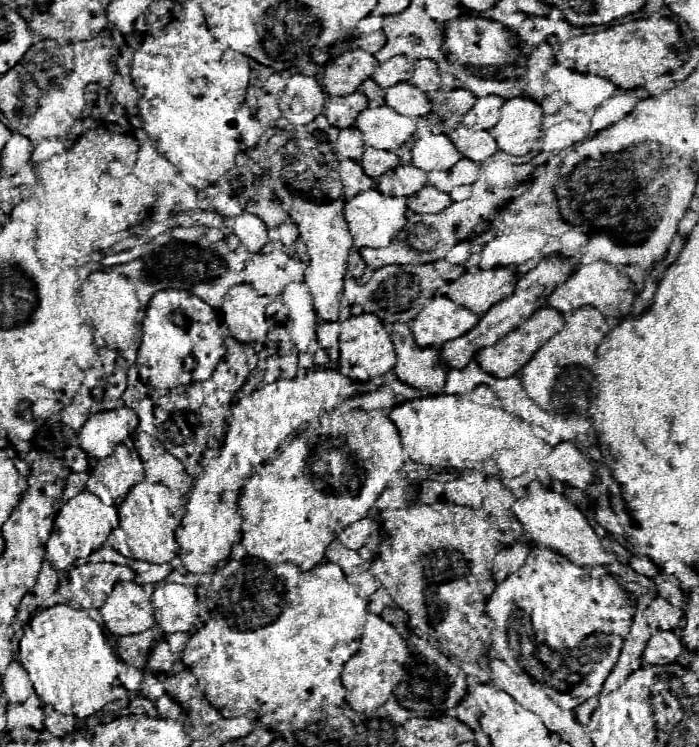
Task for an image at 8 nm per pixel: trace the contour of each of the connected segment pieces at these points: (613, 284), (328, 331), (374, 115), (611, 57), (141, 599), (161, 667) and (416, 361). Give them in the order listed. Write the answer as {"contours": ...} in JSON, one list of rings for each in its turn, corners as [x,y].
{"contours":[[[[596,260],[590,264],[578,264],[578,268],[574,268],[574,272],[562,284],[558,284],[554,292],[550,292],[548,306],[558,310],[560,314],[568,314],[580,306],[594,306],[598,312],[602,312],[604,318],[622,320],[624,316],[630,314],[632,300],[634,300],[634,294],[628,286],[628,280],[608,262]]],[[[320,320],[316,324],[316,342],[318,342],[318,346],[324,348],[324,350],[336,346],[336,342],[338,342],[338,330],[340,330],[338,322]]],[[[386,104],[376,108],[364,108],[354,122],[354,128],[362,132],[364,146],[374,150],[396,150],[416,128],[414,120],[396,114]]],[[[638,18],[614,24],[612,28],[604,28],[600,32],[584,32],[580,36],[572,36],[560,44],[554,54],[554,60],[570,70],[598,76],[620,90],[634,90],[654,80],[660,74],[668,74],[680,66],[680,60],[674,50],[674,42],[678,40],[676,24],[664,18]]],[[[136,580],[118,582],[100,608],[100,614],[114,636],[132,636],[156,624],[152,596]]],[[[160,642],[152,648],[150,652],[150,660],[148,660],[148,668],[154,668],[156,672],[162,672],[162,674],[168,674],[170,668],[174,666],[174,660],[178,658],[176,652],[170,650],[170,646],[166,642]]],[[[394,322],[390,340],[396,352],[392,374],[402,384],[414,386],[422,392],[436,392],[442,388],[446,368],[436,360],[436,348],[420,348],[404,322]]]]}

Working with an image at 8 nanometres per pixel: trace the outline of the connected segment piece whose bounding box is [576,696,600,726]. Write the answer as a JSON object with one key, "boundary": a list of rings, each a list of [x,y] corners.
{"boundary":[[[592,696],[590,700],[586,700],[584,704],[580,704],[580,706],[576,708],[576,718],[578,718],[578,722],[580,722],[582,726],[586,726],[586,724],[590,722],[590,716],[592,716],[594,710],[598,708],[598,700],[600,700],[600,696]]]}

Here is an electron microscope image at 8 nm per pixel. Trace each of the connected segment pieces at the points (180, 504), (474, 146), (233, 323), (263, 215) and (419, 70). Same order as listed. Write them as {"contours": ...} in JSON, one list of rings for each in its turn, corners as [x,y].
{"contours":[[[[146,480],[130,488],[126,500],[118,508],[118,526],[110,532],[108,542],[124,556],[146,560],[146,562],[170,562],[178,554],[178,544],[174,540],[174,528],[182,522],[186,514],[184,500],[166,488],[164,484],[150,484]]],[[[456,126],[450,134],[448,140],[454,144],[454,150],[468,160],[480,162],[484,158],[488,158],[490,154],[496,152],[494,142],[490,140],[490,136],[484,130],[476,130],[476,128],[466,128],[466,126]]],[[[248,284],[232,286],[222,304],[222,322],[230,336],[244,344],[264,342],[268,334],[264,320],[266,306],[266,296],[260,296]]],[[[258,198],[252,212],[258,216],[258,220],[262,220],[262,224],[266,224],[266,228],[276,228],[286,220],[286,214],[282,212],[276,198]]],[[[424,58],[414,60],[414,72],[412,72],[410,84],[414,84],[418,88],[418,92],[422,92],[424,96],[428,96],[432,90],[436,90],[438,74],[436,74],[434,64]]]]}

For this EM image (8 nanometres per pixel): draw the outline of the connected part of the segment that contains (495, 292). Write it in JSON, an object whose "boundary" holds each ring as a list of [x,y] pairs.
{"boundary":[[[466,268],[460,278],[446,284],[446,296],[470,312],[482,314],[514,290],[514,280],[512,268]]]}

